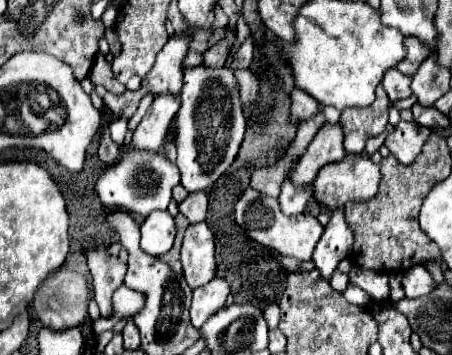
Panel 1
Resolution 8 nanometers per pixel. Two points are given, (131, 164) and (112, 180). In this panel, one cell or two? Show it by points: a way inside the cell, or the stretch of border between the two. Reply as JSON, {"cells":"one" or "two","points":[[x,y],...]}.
{"cells":"one","points":[[123,175]]}

